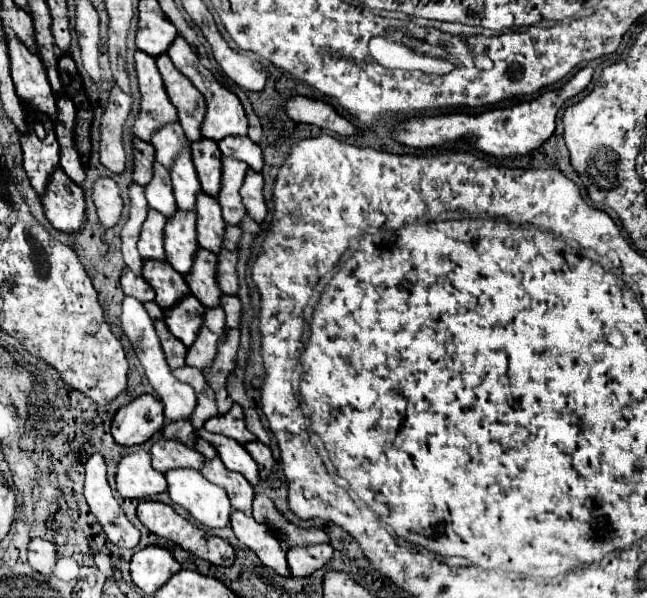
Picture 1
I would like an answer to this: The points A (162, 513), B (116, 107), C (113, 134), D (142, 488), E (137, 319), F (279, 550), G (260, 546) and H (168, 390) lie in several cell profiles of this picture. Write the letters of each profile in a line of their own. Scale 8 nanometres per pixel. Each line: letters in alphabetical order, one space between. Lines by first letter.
A
B C
D
E H
F G

